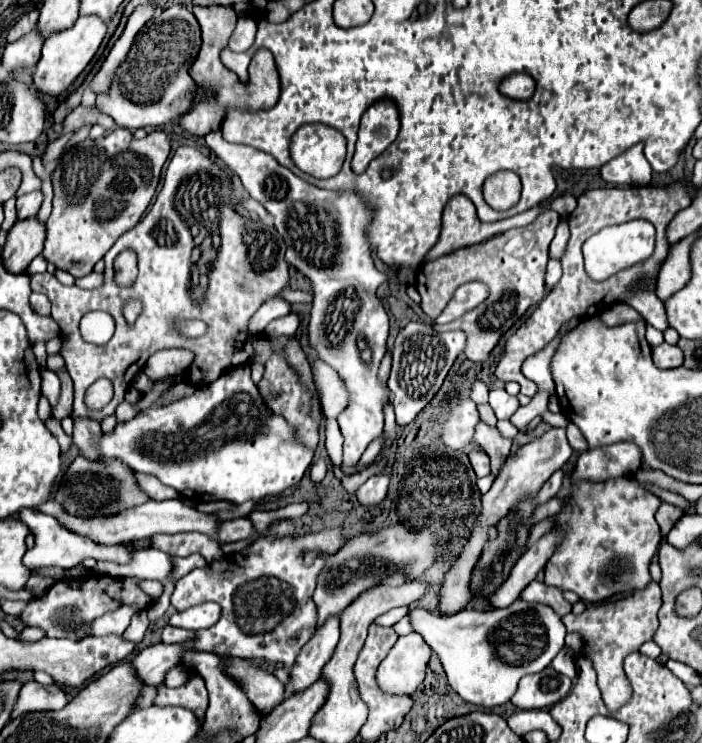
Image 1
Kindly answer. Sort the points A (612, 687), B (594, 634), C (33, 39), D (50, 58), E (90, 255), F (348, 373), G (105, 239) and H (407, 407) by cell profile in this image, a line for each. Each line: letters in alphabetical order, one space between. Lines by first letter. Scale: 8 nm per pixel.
A B
C
D
E G
F
H

